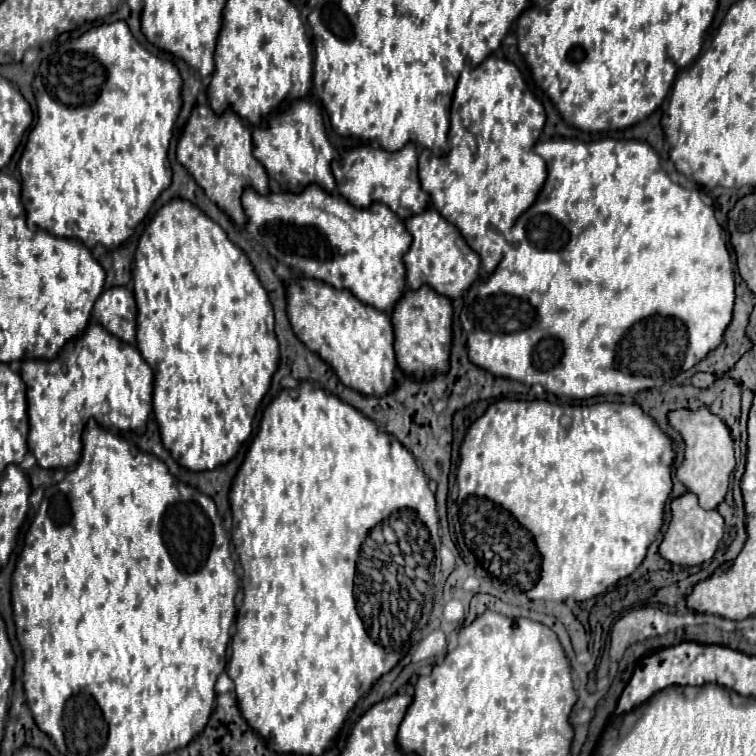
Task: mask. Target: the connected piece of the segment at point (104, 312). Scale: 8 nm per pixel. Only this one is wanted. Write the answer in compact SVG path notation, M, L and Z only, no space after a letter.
M106 289L96 301L92 317L120 341L136 343L136 301L128 289Z

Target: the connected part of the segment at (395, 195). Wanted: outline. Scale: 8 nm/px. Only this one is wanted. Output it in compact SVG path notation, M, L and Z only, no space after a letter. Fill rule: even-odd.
M408 143L400 151L388 153L380 147L362 145L346 151L340 163L332 165L336 187L340 197L352 205L372 205L372 201L384 201L400 219L408 219L422 213L430 205L430 197L422 191L418 181L418 151L414 143Z

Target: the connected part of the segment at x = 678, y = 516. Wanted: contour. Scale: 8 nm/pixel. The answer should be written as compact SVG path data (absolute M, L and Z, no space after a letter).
M686 493L672 501L672 521L668 525L668 531L660 543L660 555L676 565L682 567L694 567L702 565L704 561L710 561L724 537L724 519L716 509L704 511L698 505L698 499L694 493Z

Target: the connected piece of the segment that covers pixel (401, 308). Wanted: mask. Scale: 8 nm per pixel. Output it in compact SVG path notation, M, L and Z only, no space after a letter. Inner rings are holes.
M428 285L420 287L418 291L408 289L392 311L392 323L396 331L396 361L402 373L428 377L448 369L452 347L452 303L448 297L438 295Z

